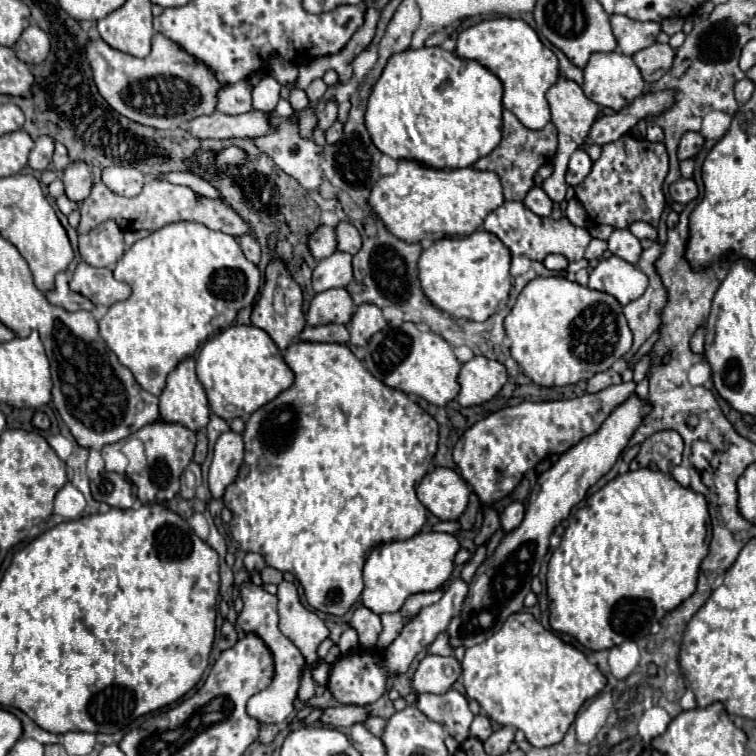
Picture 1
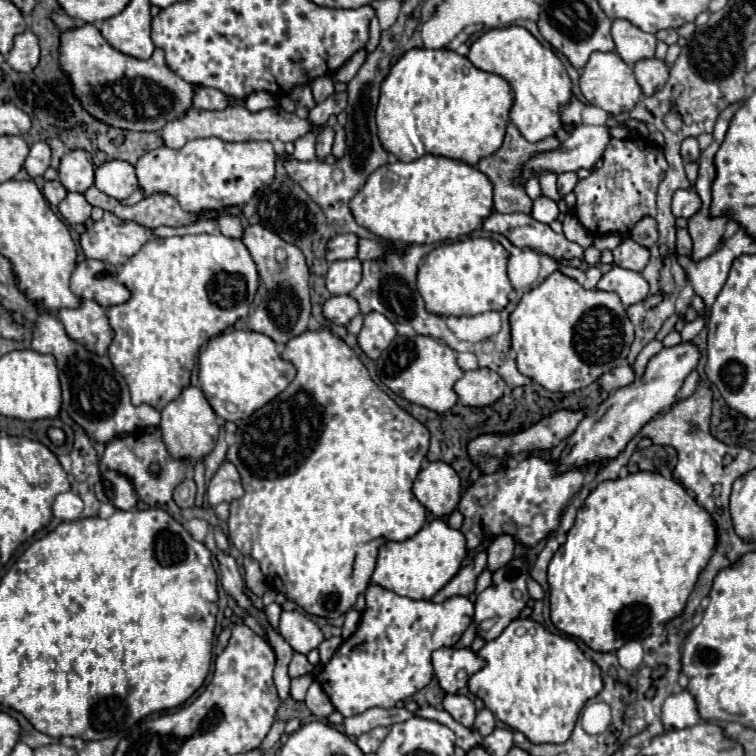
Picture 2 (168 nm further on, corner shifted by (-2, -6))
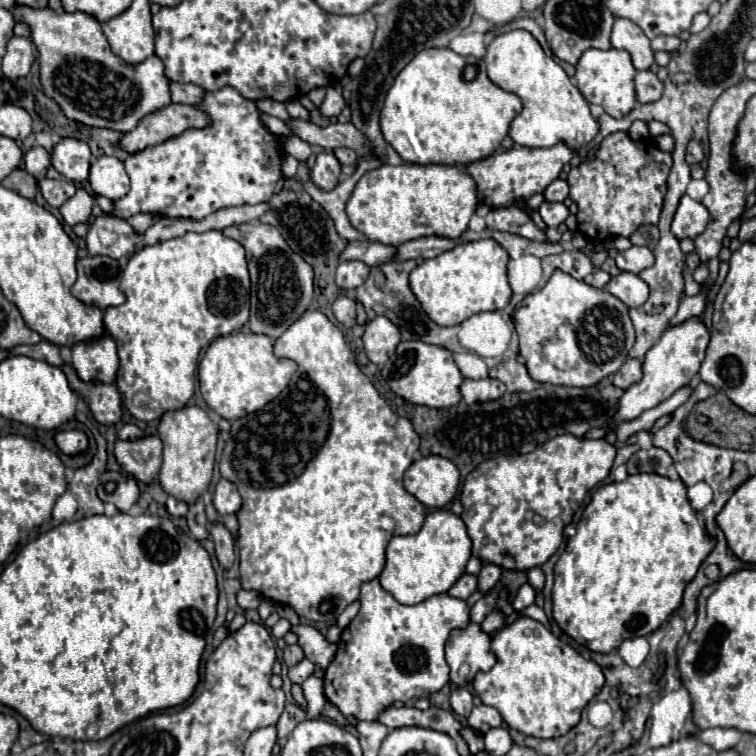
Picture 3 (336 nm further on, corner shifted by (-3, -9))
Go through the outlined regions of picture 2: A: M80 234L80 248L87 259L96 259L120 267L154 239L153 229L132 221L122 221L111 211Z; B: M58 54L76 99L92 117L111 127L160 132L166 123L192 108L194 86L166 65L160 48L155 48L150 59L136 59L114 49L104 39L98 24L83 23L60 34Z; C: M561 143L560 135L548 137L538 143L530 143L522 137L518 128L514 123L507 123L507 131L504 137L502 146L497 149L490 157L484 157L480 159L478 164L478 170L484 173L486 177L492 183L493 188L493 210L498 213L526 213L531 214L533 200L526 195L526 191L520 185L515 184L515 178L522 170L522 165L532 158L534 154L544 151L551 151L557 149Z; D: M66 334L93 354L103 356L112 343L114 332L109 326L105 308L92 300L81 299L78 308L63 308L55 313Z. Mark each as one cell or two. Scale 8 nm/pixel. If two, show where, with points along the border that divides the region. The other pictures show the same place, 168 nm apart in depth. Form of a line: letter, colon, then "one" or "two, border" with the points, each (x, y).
A: one
B: one
C: one
D: one

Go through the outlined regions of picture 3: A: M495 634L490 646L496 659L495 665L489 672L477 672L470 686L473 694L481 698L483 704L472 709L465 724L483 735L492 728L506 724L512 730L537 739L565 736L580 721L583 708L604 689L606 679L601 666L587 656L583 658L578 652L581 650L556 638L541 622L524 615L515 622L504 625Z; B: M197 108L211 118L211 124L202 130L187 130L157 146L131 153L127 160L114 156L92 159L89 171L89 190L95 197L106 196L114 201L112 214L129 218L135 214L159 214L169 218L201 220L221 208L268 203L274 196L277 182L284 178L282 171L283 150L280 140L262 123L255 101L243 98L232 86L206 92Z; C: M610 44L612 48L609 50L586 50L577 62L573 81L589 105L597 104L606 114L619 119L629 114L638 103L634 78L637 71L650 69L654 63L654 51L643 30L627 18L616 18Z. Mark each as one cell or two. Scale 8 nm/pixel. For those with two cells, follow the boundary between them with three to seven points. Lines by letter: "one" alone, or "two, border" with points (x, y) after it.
A: two, border (483, 704), (491, 705), (498, 712), (504, 724)
B: two, border (124, 161), (124, 170), (129, 178), (129, 189), (123, 197), (114, 201)
C: two, border (612, 47), (623, 49), (628, 54), (632, 65), (638, 70)

